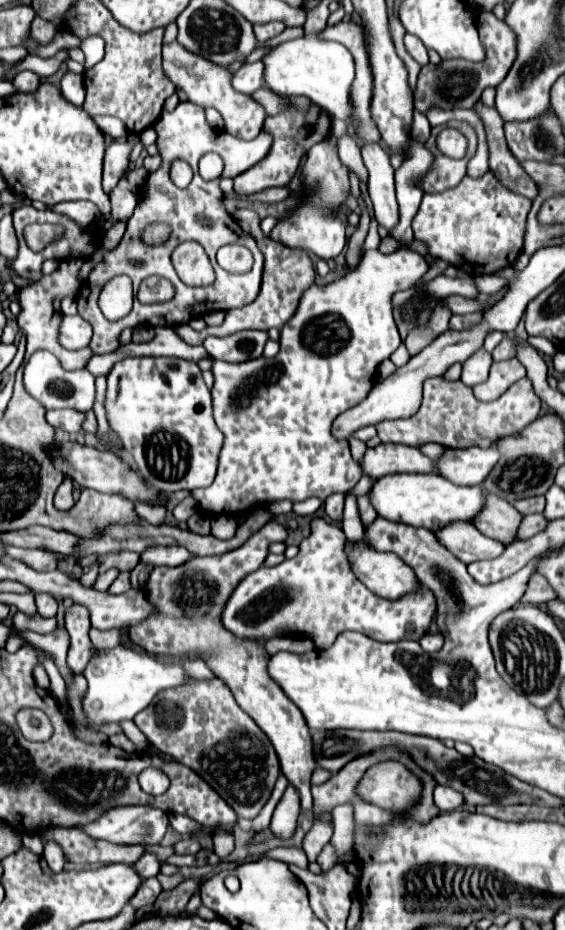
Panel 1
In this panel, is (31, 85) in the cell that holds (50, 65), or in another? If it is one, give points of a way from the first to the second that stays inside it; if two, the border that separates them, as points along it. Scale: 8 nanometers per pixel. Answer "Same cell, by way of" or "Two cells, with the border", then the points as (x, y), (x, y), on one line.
Two cells, with the border (12, 80), (22, 70), (31, 70), (32, 72), (37, 72), (42, 79)

